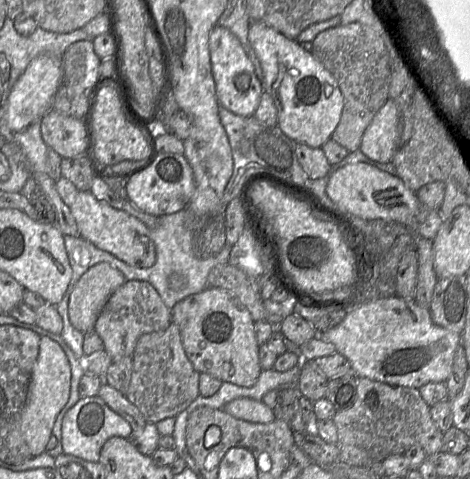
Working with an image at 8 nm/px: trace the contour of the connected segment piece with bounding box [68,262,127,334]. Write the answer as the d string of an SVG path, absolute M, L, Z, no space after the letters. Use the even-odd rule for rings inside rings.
M108 263L90 267L70 295L68 316L73 327L83 334L93 331L110 296L126 281L123 273Z

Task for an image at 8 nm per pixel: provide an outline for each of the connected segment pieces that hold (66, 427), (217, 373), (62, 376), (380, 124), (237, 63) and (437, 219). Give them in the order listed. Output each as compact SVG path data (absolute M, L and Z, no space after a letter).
M98 396L80 398L63 417L61 445L64 454L87 462L98 462L101 448L112 437L130 439L132 427Z
M207 288L190 295L174 305L171 320L178 326L184 351L197 372L240 387L249 388L257 383L262 369L255 322L233 293L222 288Z
M41 336L39 355L32 371L21 414L21 433L31 457L39 456L45 451L55 419L69 399L70 383L71 369L65 352L57 342L47 336Z
M388 99L366 129L360 150L369 159L392 163L399 144L400 116L394 100Z
M216 25L210 33L208 47L219 105L239 116L254 115L264 90L239 39L227 28Z
M355 163L330 172L326 187L327 196L337 209L364 220L397 222L412 229L418 238L434 240L443 217L439 210L427 210L421 205L415 192L411 191L397 176L367 163Z

